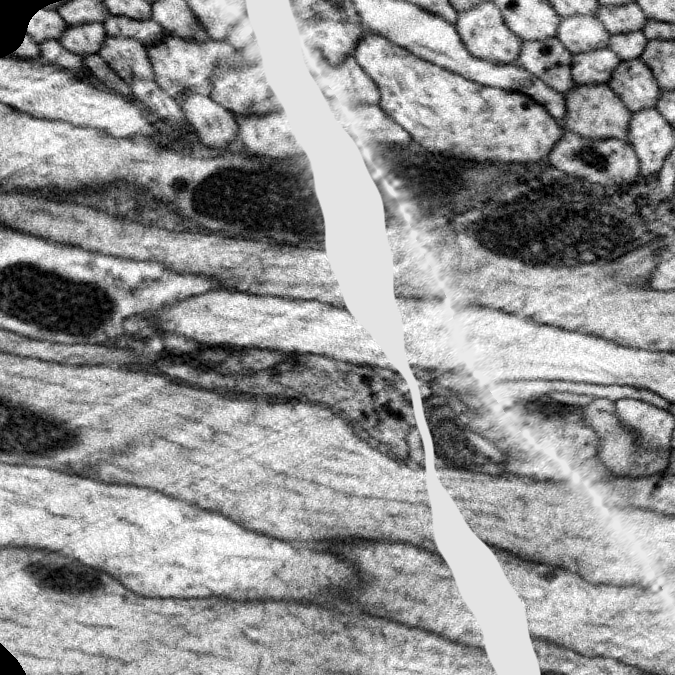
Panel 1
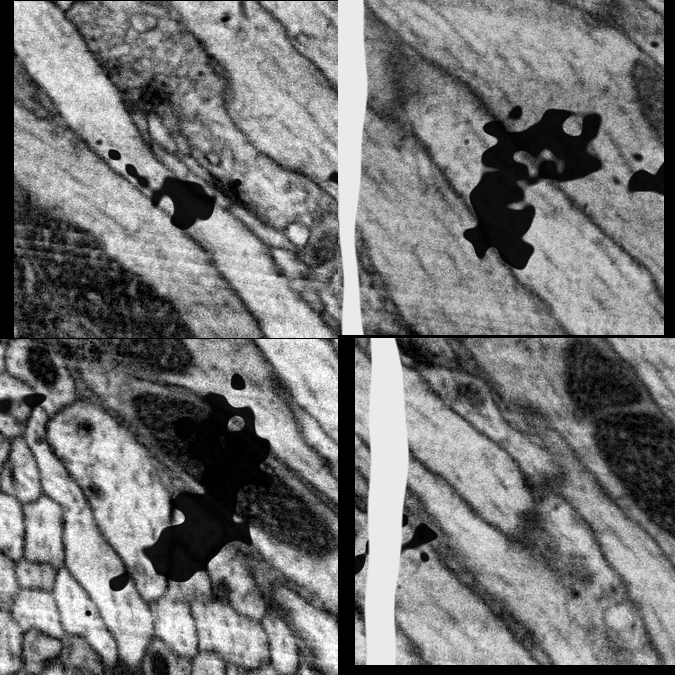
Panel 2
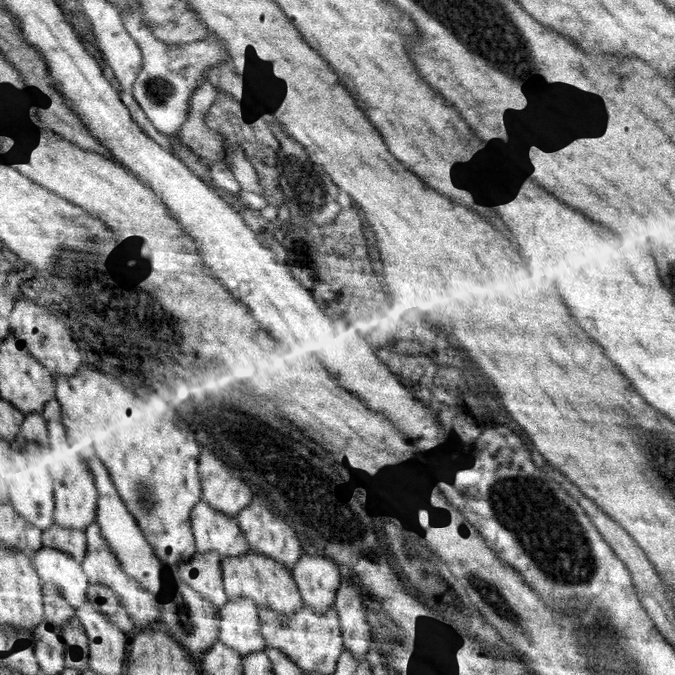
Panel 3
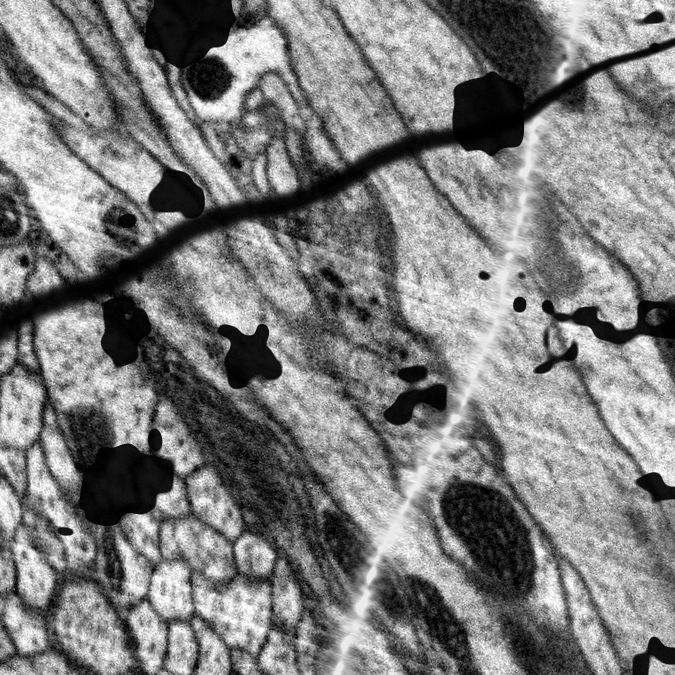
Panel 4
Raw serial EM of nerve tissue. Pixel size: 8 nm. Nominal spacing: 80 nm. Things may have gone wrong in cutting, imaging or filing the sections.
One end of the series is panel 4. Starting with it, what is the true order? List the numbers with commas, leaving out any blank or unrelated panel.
4, 3, 1, 2

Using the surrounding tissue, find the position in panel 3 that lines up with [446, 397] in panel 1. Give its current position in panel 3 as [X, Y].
[289, 242]

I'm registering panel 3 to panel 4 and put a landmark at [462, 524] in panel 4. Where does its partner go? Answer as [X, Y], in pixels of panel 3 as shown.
[511, 516]

